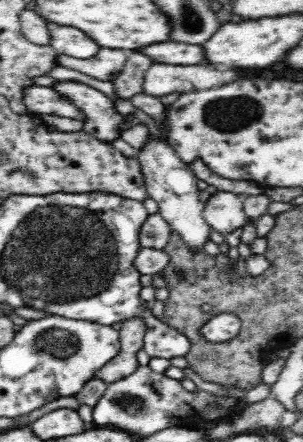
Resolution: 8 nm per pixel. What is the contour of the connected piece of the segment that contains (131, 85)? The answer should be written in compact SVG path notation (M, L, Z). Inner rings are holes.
M129 53L125 65L112 81L115 93L115 99L111 100L113 108L119 99L130 100L133 96L144 93L144 75L152 64L151 59L143 54Z

